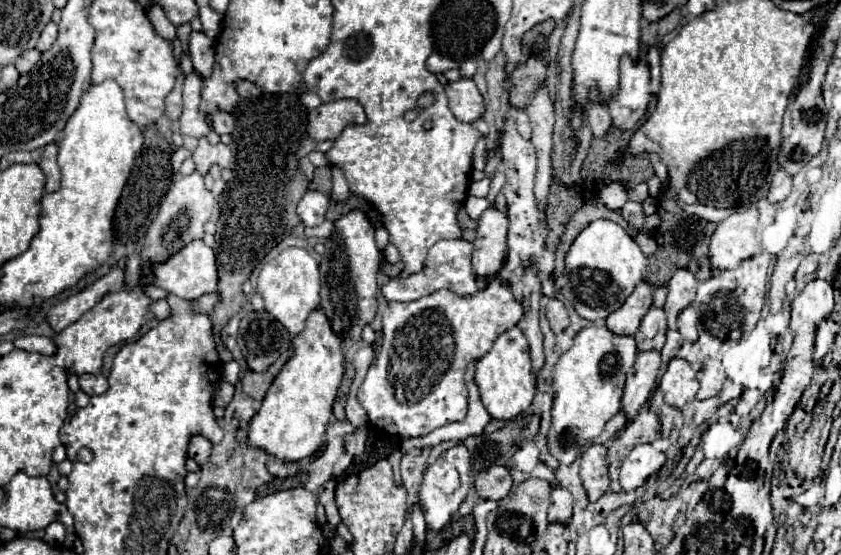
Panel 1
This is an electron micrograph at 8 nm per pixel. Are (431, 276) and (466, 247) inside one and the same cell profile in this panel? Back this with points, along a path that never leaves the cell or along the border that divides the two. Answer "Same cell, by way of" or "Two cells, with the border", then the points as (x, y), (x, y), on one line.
Same cell, by way of (433, 265)

